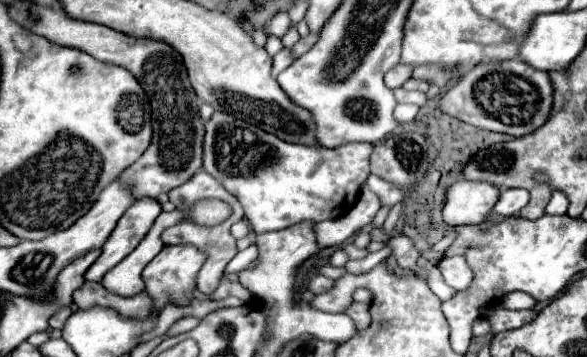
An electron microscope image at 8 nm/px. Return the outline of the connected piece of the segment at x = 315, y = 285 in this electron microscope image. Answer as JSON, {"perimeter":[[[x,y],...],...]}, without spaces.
{"perimeter":[[[314,276],[310,282],[308,282],[308,290],[314,292],[314,294],[320,294],[320,292],[326,292],[328,288],[332,288],[334,280],[330,278],[324,278],[324,276]]]}

